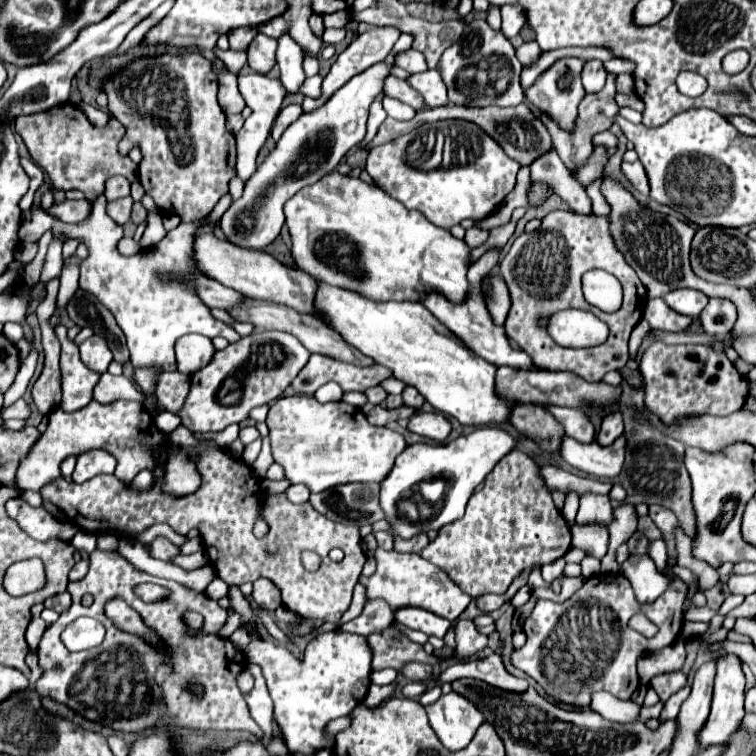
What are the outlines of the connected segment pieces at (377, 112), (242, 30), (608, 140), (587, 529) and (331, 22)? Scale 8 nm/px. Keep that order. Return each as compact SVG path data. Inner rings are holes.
M381 92L373 101L369 109L369 116L367 122L367 133L365 139L359 144L359 149L365 151L367 145L375 137L377 130L383 122L387 114L382 106L382 99L385 97L385 93Z
M240 27L237 28L229 36L229 43L231 43L232 50L247 49L249 43L253 41L253 37L257 35L257 27Z
M605 131L605 133L599 133L599 135L595 135L595 139L593 139L593 145L605 145L605 147L617 147L617 137L611 133L611 131Z
M583 523L571 527L573 547L581 547L587 555L603 559L609 547L609 529L601 523Z
M337 11L337 13L331 13L331 15L323 15L323 23L325 23L325 29L343 29L349 21L349 13L347 11Z

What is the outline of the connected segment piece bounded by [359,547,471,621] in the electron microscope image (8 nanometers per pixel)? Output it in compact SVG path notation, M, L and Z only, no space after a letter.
M377 547L373 557L377 563L375 575L359 579L359 583L363 583L367 587L367 599L381 597L391 605L393 611L395 611L395 607L405 607L405 605L413 607L415 605L415 607L427 609L435 615L441 615L449 621L455 621L465 611L465 607L471 603L471 597L467 593L463 593L447 577L445 571L441 571L433 563L427 563L417 553L397 553L397 551L385 551L385 549Z

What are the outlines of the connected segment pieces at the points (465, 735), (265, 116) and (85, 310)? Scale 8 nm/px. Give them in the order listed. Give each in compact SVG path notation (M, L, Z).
M455 691L441 695L435 703L427 705L425 711L433 731L449 751L467 747L477 727L483 723L483 713L467 697Z
M249 73L249 75L239 75L239 93L243 95L245 103L253 109L251 117L245 119L245 125L241 127L241 131L235 135L237 137L237 175L247 181L253 173L255 173L255 157L259 153L259 149L263 147L267 135L269 135L269 129L279 113L279 107L281 107L281 101L285 97L285 91L283 91L283 85L279 83L279 79L271 79L271 77L265 77L265 75L259 75L259 73Z
M77 291L69 301L67 301L67 315L73 323L81 327L93 327L95 333L105 335L109 341L109 347L113 351L113 359L119 361L121 365L129 361L129 351L125 345L123 331L117 327L111 311L99 303L99 299L87 291Z

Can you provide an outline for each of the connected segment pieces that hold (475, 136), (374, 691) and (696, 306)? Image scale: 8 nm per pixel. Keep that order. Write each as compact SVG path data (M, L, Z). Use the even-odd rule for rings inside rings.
M443 121L417 127L391 143L373 147L369 151L365 169L377 187L381 187L387 195L399 199L407 209L423 213L437 227L451 229L463 219L485 219L487 213L491 213L505 199L505 195L513 191L519 163L503 155L503 149L473 123Z
M391 683L391 685L383 685L383 687L379 687L379 685L371 685L369 687L369 691L367 691L367 695L365 695L365 699L363 699L363 705L367 705L367 707L377 707L383 699L387 699L387 695L393 695L393 689L395 689L395 683Z
M675 289L675 291L667 293L663 297L663 301L681 315L699 317L699 311L703 311L709 297L701 291L695 291L695 289Z

